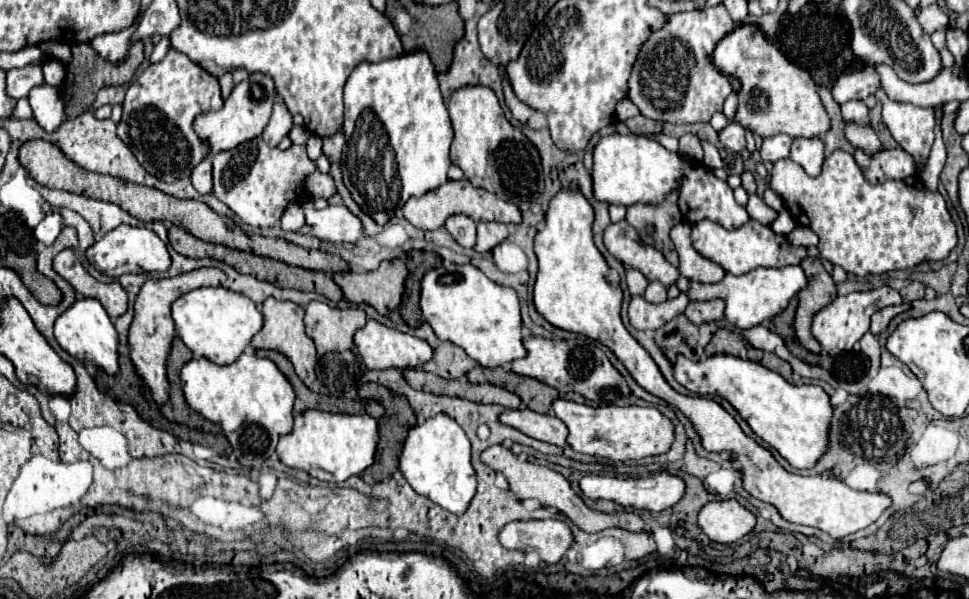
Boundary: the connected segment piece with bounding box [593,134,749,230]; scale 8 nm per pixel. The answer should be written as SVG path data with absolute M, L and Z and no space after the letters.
M611 134L603 136L593 150L593 192L599 202L607 204L661 204L667 194L679 192L679 208L691 224L707 218L725 230L735 230L749 222L749 214L733 198L727 182L719 180L705 164L693 164L683 156L669 152L659 142L643 136Z

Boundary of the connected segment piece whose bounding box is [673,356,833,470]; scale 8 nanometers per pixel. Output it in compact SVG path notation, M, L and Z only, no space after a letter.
M677 356L673 370L677 382L693 394L717 394L725 398L743 420L751 420L751 430L775 450L779 450L779 454L787 458L793 468L813 468L829 450L827 428L831 426L833 406L829 402L829 394L821 386L793 386L777 372L735 356L711 356L701 362L691 362L685 356Z

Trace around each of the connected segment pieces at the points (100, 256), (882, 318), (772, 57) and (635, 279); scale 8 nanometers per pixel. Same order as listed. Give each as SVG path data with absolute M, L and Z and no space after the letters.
M127 224L107 232L101 240L97 240L87 252L87 260L105 276L119 278L121 274L141 274L141 272L167 272L171 266L171 256L167 252L165 242L147 228L131 228Z
M901 304L901 306L891 306L891 308L883 308L883 310L875 312L871 316L871 332L873 334L881 334L887 328L887 324L891 322L893 316L897 316L897 314L901 314L901 312L909 310L909 308L911 308L909 304Z
M745 24L735 28L731 34L727 34L715 48L713 52L713 62L715 66L725 74L725 76L735 76L741 82L741 90L739 90L739 110L737 110L737 120L745 126L751 128L755 134L759 134L761 138L767 136L775 136L775 134L787 134L791 138L821 138L829 128L831 128L831 120L829 114L825 112L821 98L817 94L817 86L813 82L813 78L797 68L795 64L791 64L769 40L765 40L763 32L753 26L753 24Z
M633 268L627 270L627 286L629 286L629 292L631 292L633 296L641 296L641 294L645 292L647 284L649 284L649 282L645 280L645 276L643 276L639 270L633 270Z

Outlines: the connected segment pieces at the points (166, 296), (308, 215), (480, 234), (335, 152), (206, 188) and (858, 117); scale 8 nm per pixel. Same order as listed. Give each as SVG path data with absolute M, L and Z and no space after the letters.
M199 268L193 272L179 274L175 278L165 278L165 280L147 280L135 300L135 318L129 328L129 348L131 348L131 360L135 364L137 374L145 382L145 386L151 390L151 398L155 404L163 406L169 400L169 382L167 382L167 356L171 352L171 342L175 338L175 324L171 318L171 304L195 290L195 288L205 288L205 286L223 286L227 280L225 272L219 268Z
M305 200L303 210L305 210L305 224L311 228L311 234L319 240L353 244L359 236L363 236L361 220L353 216L343 204L315 210L313 200Z
M479 222L477 224L477 246L475 250L481 254L489 254L497 244L501 244L509 236L505 224L499 222Z
M341 132L323 138L323 154L329 158L329 162L337 162L341 158L343 146L345 146L345 138Z
M205 158L193 172L191 172L191 182L199 194L209 194L213 190L211 184L211 158Z
M851 100L847 104L842 104L841 113L844 121L856 122L863 126L870 126L868 117L869 108L861 100Z

